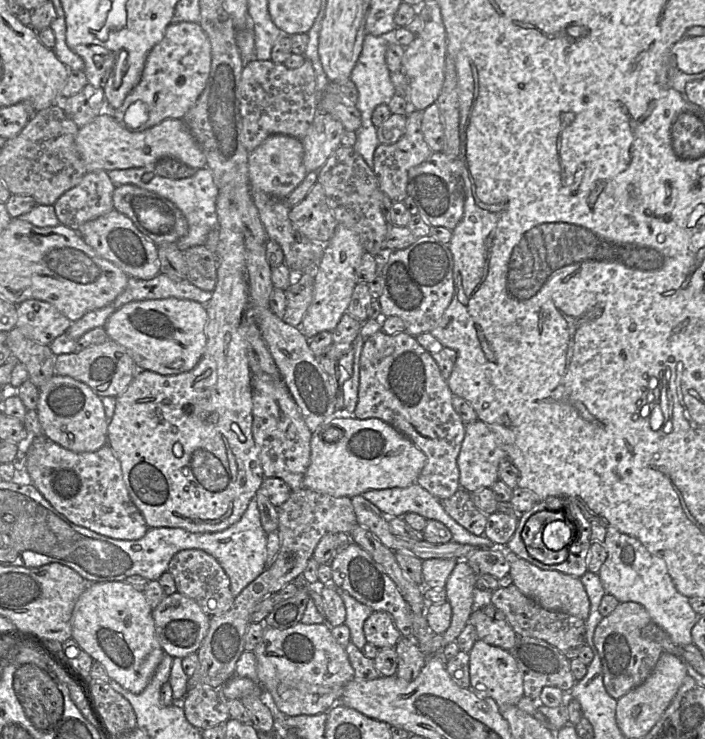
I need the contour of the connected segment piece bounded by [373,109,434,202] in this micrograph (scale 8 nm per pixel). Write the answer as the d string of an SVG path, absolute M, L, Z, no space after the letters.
M410 109L407 114L406 127L401 138L393 144L379 144L374 152L373 171L379 187L392 202L403 201L407 196L408 172L427 160L434 153L424 140L422 133L423 111Z

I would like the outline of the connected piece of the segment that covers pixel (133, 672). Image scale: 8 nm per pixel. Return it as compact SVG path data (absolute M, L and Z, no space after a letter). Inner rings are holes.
M109 581L89 583L72 613L72 639L102 664L111 680L134 694L146 688L164 656L152 610L143 592L125 581Z

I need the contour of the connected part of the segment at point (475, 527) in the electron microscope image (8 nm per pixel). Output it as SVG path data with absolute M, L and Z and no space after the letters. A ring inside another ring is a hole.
M458 489L451 497L440 500L447 514L475 535L484 535L487 515L472 502L470 492Z

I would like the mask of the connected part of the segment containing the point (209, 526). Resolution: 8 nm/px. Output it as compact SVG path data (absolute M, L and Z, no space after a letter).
M231 186L219 188L216 201L216 212L219 220L219 242L217 246L217 283L211 299L205 304L208 314L206 325L207 343L202 357L190 371L177 375L162 375L150 370L138 370L125 391L116 397L113 417L108 421L107 445L113 450L120 461L123 480L128 494L145 519L149 528L170 527L183 528L192 533L220 532L240 520L251 499L264 479L259 448L252 433L252 372L247 358L246 332L248 328L249 307L249 273L246 265L246 245L242 229L242 221L234 199Z

